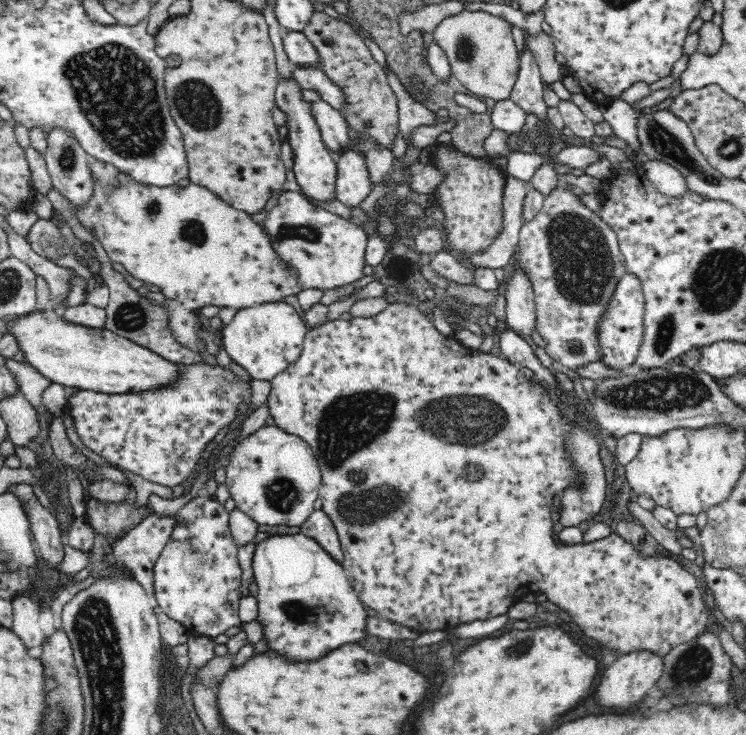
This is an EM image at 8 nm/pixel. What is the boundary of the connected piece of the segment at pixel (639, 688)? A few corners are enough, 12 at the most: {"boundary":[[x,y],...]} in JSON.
{"boundary":[[624,654],[596,688],[602,706],[628,708],[662,676],[664,657]]}

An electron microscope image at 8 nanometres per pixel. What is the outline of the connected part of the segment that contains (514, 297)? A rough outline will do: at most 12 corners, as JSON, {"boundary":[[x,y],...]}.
{"boundary":[[529,276],[506,280],[506,322],[518,336],[536,332]]}

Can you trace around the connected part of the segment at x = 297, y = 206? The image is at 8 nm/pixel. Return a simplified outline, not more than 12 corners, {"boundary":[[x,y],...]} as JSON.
{"boundary":[[280,192],[262,225],[301,290],[365,276],[363,228]]}

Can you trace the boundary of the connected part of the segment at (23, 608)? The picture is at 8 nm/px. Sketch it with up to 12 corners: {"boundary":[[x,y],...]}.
{"boundary":[[24,595],[13,599],[11,629],[28,649],[47,638],[40,607]]}

